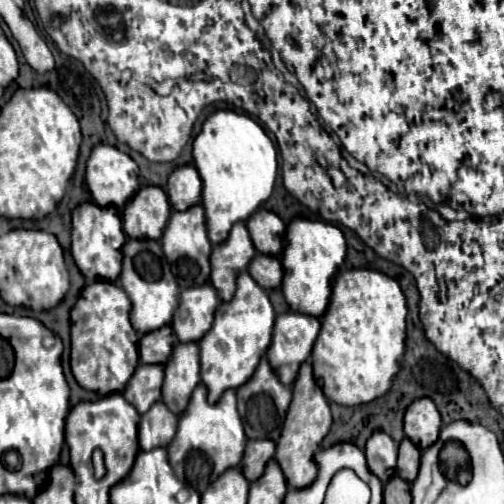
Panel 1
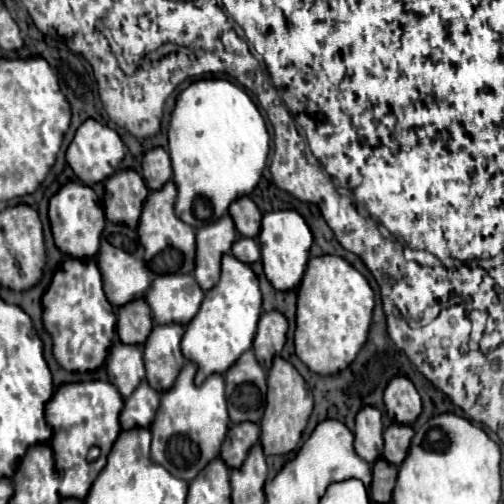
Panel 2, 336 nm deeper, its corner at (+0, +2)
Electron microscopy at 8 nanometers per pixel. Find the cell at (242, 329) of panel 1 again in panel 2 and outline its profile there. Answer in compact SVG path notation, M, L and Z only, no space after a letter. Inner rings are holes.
M233 255L223 257L219 285L205 293L203 305L195 315L195 321L187 325L181 345L185 359L195 363L197 367L195 381L199 381L199 385L213 373L225 373L247 349L251 349L257 321L261 317L261 303L261 287L251 267L235 259Z

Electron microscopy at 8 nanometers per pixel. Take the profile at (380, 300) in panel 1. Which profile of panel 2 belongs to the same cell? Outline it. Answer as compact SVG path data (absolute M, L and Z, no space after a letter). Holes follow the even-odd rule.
M335 255L313 257L307 263L303 285L297 289L297 357L319 375L335 375L347 369L367 343L373 307L375 293L351 263Z

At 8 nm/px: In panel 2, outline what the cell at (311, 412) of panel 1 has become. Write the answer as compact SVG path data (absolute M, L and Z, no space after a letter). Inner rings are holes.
M275 357L273 367L269 369L267 375L267 409L261 421L261 445L265 455L287 455L289 451L293 451L299 441L301 435L307 427L307 421L311 417L313 411L313 397L311 391L305 383L305 379L299 375L299 371L285 359Z

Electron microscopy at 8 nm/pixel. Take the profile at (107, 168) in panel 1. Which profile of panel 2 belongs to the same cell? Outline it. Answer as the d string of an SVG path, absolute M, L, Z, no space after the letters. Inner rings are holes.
M87 119L75 133L73 143L67 149L67 163L71 165L71 169L75 171L75 175L85 183L85 185L95 185L95 183L103 183L107 181L119 167L119 163L123 161L123 153L125 147L119 139L119 135L109 129L107 125L95 121L95 119Z

